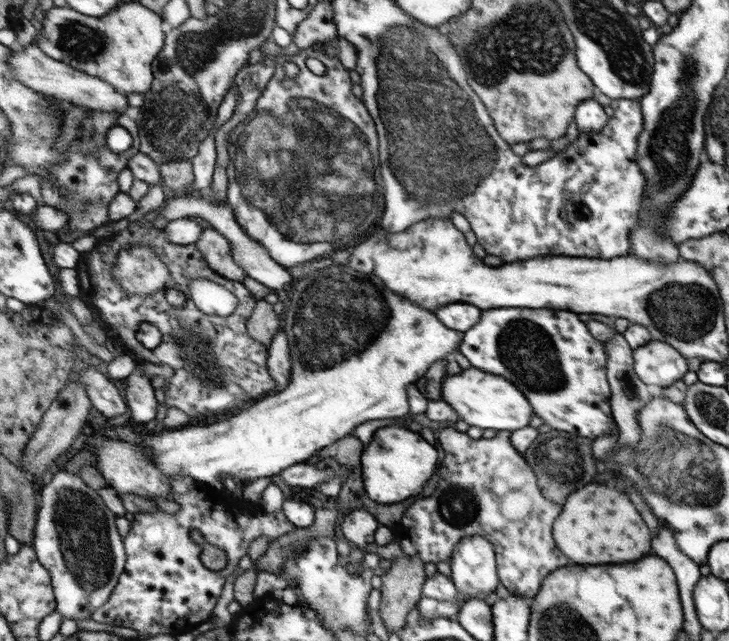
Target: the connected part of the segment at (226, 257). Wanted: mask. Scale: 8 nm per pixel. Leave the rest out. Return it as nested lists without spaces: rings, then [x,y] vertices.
[[[207,228],[202,230],[200,238],[194,245],[201,249],[202,255],[208,261],[210,268],[214,269],[219,275],[225,276],[230,280],[243,282],[245,276],[249,274],[235,260],[233,246],[230,240],[217,229]]]

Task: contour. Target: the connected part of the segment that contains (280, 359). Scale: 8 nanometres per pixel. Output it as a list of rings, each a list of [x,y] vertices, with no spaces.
[[[281,327],[270,344],[269,370],[278,382],[278,392],[284,390],[290,382],[292,372],[292,358],[286,330]]]

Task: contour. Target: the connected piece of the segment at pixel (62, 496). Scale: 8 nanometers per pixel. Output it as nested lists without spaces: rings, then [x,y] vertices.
[[[56,469],[38,493],[42,496],[38,528],[33,546],[41,564],[53,574],[59,611],[80,623],[109,603],[129,563],[125,537],[118,532],[116,518],[104,498],[70,471]]]

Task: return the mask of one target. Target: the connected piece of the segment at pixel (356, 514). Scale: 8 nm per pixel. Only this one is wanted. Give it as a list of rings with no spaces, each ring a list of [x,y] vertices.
[[[354,508],[345,520],[346,525],[340,532],[350,545],[363,549],[374,542],[376,530],[380,526],[374,514],[370,514],[366,508]]]

